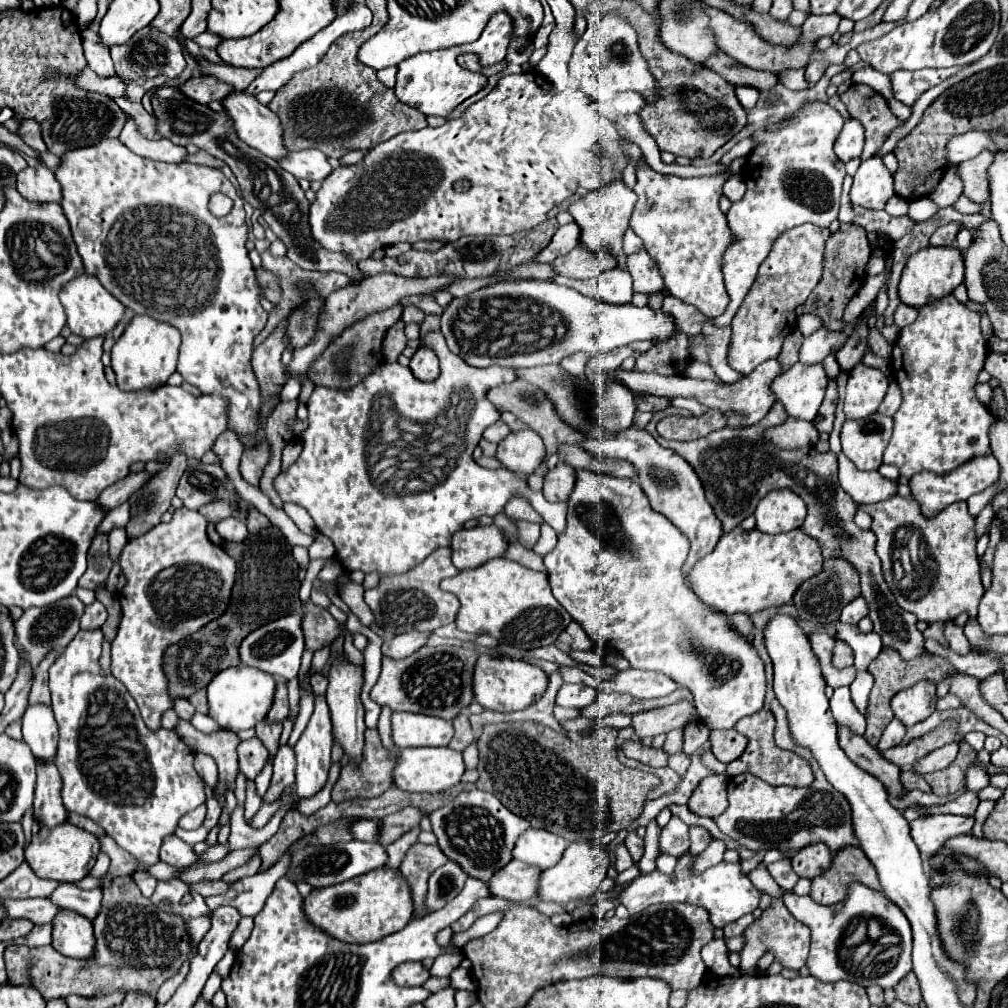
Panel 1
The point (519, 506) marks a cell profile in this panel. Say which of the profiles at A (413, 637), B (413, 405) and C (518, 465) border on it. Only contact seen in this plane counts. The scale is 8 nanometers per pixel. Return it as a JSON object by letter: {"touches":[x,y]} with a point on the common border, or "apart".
{"A":"apart","B":{"touches":[528,502]},"C":"apart"}

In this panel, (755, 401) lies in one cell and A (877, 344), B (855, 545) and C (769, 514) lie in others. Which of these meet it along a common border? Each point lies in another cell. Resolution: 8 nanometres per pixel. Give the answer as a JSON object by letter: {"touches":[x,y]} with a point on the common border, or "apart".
{"A":"apart","B":{"touches":[753,424]},"C":"apart"}

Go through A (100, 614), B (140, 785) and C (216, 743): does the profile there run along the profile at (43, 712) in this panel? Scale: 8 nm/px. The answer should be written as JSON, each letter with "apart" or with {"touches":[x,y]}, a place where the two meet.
{"A":"apart","B":{"touches":[57,733]},"C":"apart"}

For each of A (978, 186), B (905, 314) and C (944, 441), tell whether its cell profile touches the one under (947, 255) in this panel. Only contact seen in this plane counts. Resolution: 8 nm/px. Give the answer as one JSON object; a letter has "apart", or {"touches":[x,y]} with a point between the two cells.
{"A":"apart","B":{"touches":[909,305]},"C":{"touches":[935,300]}}

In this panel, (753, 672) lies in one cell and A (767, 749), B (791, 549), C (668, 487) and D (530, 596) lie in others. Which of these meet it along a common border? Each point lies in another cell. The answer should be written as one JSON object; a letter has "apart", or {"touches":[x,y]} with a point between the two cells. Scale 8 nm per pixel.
{"A":{"touches":[747,716]},"B":{"touches":[701,600]},"C":{"touches":[669,521]},"D":{"touches":[556,598]}}

